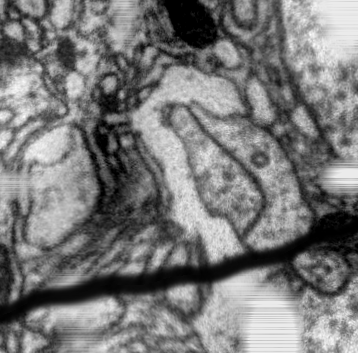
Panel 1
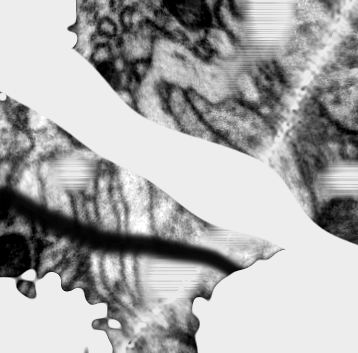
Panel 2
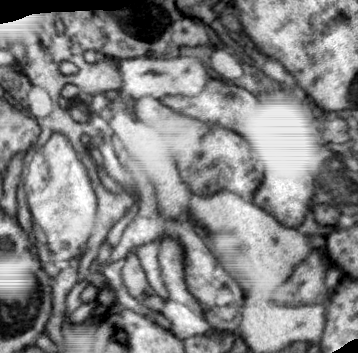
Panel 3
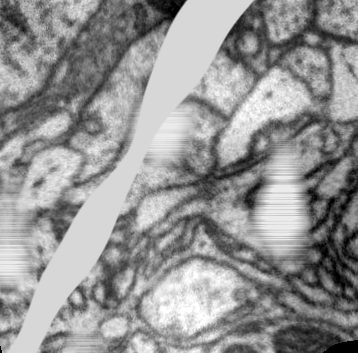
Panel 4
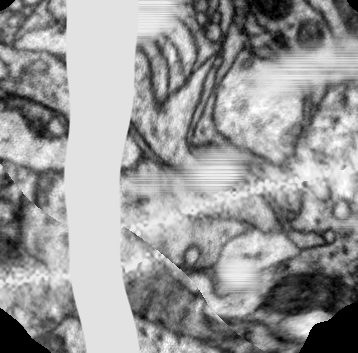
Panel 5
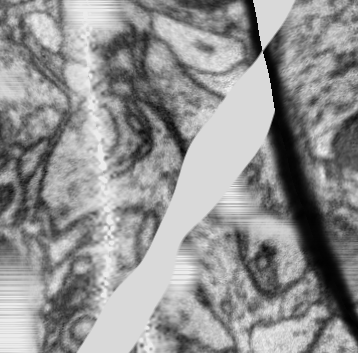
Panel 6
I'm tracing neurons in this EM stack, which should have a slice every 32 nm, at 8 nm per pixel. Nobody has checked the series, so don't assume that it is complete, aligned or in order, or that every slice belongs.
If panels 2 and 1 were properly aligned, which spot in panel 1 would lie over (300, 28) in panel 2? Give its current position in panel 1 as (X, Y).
(308, 21)

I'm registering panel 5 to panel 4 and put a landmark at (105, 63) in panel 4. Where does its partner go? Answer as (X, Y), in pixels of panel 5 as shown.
(166, 285)

